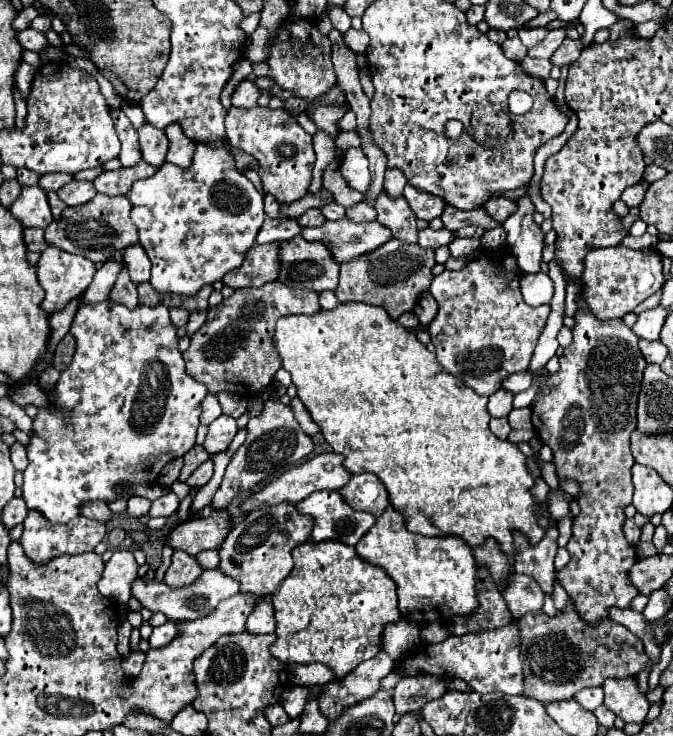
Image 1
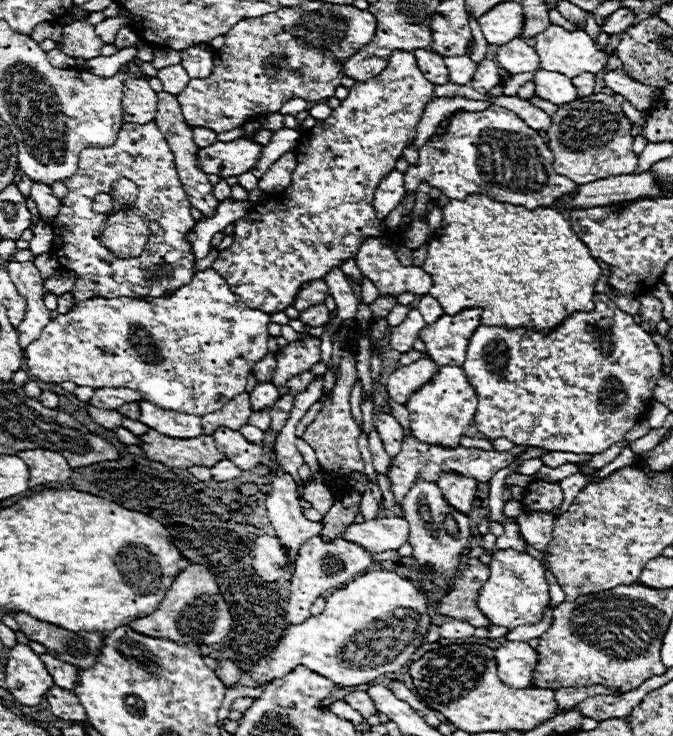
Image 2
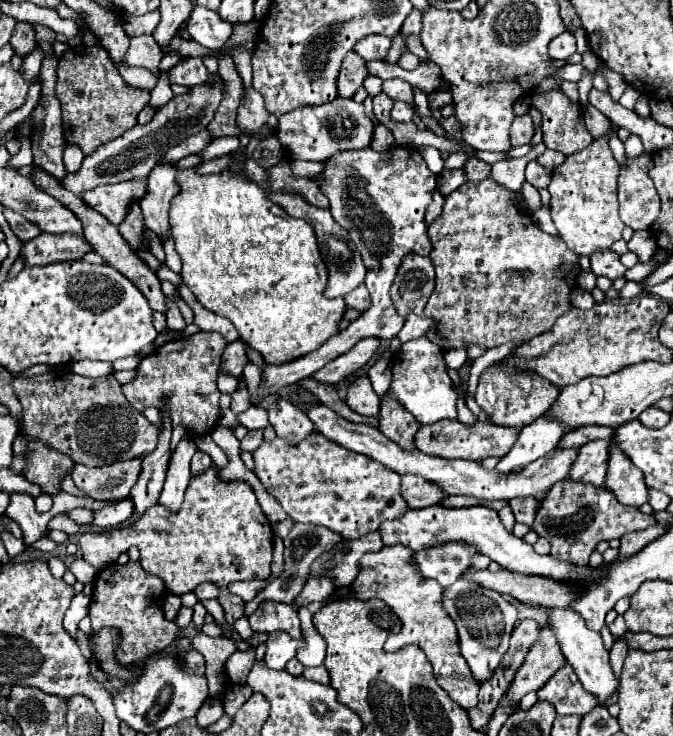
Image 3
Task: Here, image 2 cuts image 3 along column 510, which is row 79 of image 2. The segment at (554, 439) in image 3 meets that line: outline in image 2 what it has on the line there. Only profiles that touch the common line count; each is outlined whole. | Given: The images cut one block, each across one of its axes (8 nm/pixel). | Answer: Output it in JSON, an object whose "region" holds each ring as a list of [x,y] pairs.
{"region":[[[448,56],[444,58],[444,64],[450,72],[450,82],[452,84],[468,84],[476,72],[476,66],[468,56]]]}

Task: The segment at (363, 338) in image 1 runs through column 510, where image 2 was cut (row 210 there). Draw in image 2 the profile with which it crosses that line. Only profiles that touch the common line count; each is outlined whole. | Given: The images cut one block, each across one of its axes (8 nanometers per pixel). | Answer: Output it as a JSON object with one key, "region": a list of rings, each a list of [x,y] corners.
{"region":[[[478,194],[466,200],[450,200],[442,212],[442,230],[430,240],[428,258],[422,268],[432,276],[428,294],[442,304],[444,314],[456,314],[464,308],[482,308],[480,322],[484,326],[552,332],[566,316],[594,310],[594,284],[600,278],[600,266],[588,246],[574,234],[566,216],[558,210],[528,210]]]}

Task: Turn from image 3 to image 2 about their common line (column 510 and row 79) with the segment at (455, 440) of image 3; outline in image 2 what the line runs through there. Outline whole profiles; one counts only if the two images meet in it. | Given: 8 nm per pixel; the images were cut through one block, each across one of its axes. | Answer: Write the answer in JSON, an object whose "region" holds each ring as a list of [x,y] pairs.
{"region":[[[424,48],[414,50],[414,56],[416,56],[416,64],[418,64],[418,68],[420,68],[420,72],[424,74],[426,80],[430,80],[436,86],[446,84],[448,68],[444,66],[444,58],[442,56],[438,56],[434,52],[428,52]]]}

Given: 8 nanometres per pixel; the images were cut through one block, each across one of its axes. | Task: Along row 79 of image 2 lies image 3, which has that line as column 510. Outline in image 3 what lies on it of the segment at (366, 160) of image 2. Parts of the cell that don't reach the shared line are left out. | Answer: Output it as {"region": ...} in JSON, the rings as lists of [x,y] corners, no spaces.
{"region":[[[486,368],[480,374],[480,384],[476,390],[476,402],[486,412],[488,420],[494,424],[514,424],[526,426],[540,418],[554,398],[558,396],[558,388],[550,386],[550,382],[536,378],[534,374],[524,374],[518,370],[500,370],[500,368]]]}

